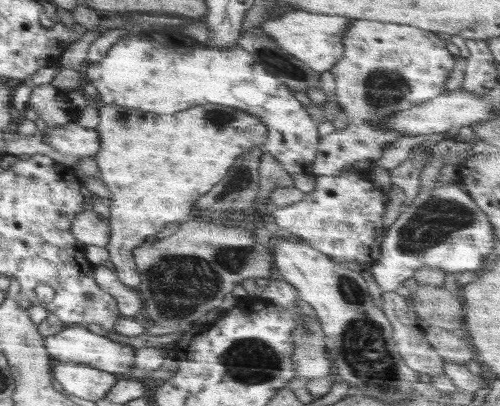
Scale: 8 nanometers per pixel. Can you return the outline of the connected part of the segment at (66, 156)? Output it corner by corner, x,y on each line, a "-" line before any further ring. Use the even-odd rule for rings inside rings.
74,120
63,126
46,128
44,143
54,148
59,158
70,162
84,157
95,159
100,149
99,137
95,130
83,128

